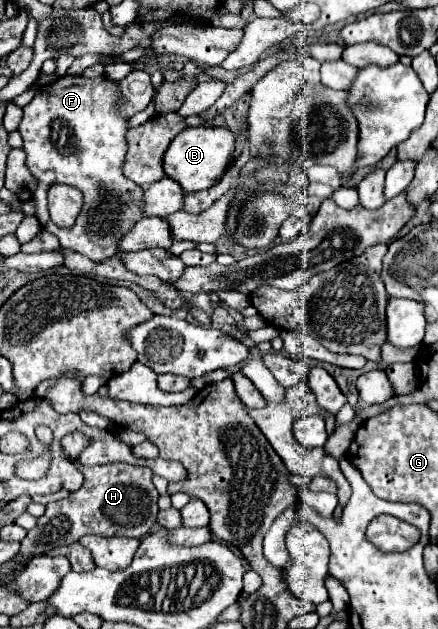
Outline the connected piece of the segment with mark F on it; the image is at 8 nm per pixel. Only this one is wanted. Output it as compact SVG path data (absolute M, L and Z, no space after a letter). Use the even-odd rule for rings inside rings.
M64 75L56 79L52 85L46 85L38 89L34 99L24 107L24 117L18 127L22 139L24 139L24 151L26 151L26 167L30 173L40 181L38 189L32 195L34 207L36 207L36 219L40 221L42 229L48 233L56 235L60 245L72 251L82 253L84 257L100 263L106 261L114 255L120 253L120 239L144 217L144 189L130 179L124 177L122 165L124 165L124 155L128 151L128 119L124 119L118 113L118 105L124 103L120 95L120 85L118 81L112 81L108 77L72 77ZM50 183L68 183L72 187L78 187L84 195L84 205L80 215L76 217L76 223L70 229L60 229L50 215L46 213L46 191Z

